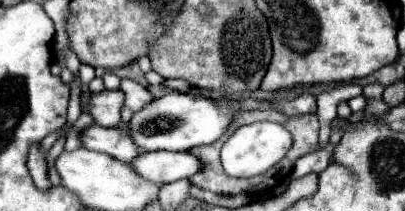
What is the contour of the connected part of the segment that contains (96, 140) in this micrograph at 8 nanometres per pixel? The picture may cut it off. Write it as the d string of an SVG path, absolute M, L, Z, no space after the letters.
M91 125L79 133L79 141L81 141L81 147L85 149L101 151L119 161L127 161L127 163L139 155L137 145L131 141L129 133L121 127L105 129L99 125Z

